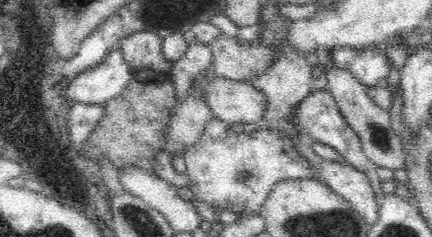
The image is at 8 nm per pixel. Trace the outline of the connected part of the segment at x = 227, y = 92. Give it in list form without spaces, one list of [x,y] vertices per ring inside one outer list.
[[[208,71],[193,80],[190,91],[203,95],[216,119],[237,129],[243,124],[260,124],[268,110],[266,97],[253,85],[232,80],[208,82]]]

